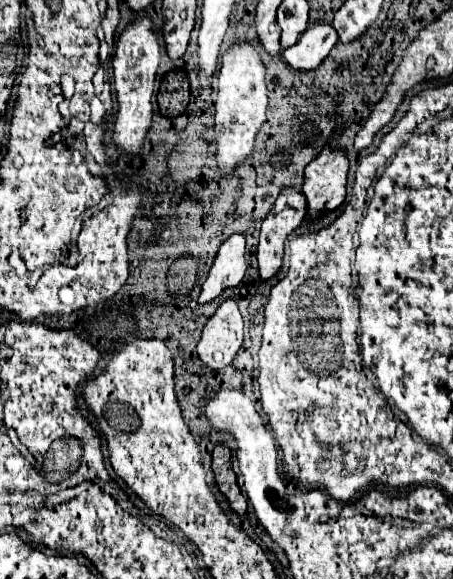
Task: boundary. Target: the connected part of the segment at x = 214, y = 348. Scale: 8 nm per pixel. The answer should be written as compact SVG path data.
M224 300L202 330L198 358L212 370L226 368L242 348L242 316L236 300Z

